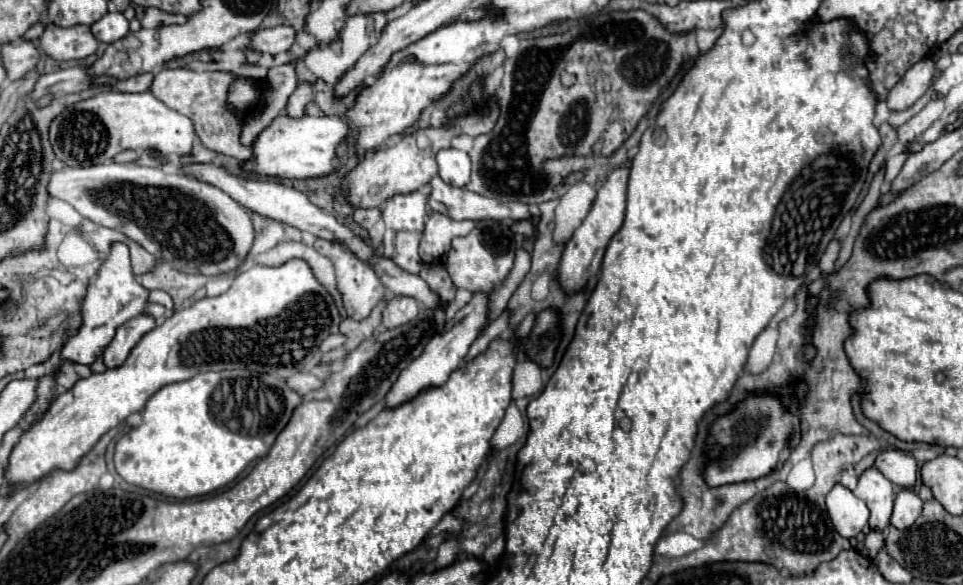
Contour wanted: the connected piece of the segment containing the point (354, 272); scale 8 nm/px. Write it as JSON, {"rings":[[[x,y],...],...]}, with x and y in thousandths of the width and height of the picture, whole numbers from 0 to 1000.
{"rings":[[[329,409],[327,412],[327,426],[342,439],[348,453],[348,474],[350,474],[350,497],[354,501],[356,511],[356,525],[360,532],[360,538],[367,549],[377,549],[379,542],[383,542],[383,535],[387,532],[387,525],[394,518],[394,474],[387,460],[387,453],[383,453],[381,446],[373,443],[367,429],[362,429],[356,415],[352,412],[340,412],[340,409]]]}

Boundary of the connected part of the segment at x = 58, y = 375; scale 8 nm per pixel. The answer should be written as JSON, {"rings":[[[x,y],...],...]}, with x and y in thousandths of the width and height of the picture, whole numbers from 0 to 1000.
{"rings":[[[63,621],[63,627],[57,634],[57,648],[59,648],[61,662],[74,665],[78,658],[78,651],[82,648],[82,641],[76,634],[74,621]]]}

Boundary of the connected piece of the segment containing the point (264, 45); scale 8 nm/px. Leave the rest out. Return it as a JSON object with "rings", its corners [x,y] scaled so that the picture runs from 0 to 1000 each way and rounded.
{"rings":[[[281,46],[281,50],[271,50],[265,56],[259,84],[288,94],[294,87],[300,87],[306,70],[306,50],[304,46]]]}

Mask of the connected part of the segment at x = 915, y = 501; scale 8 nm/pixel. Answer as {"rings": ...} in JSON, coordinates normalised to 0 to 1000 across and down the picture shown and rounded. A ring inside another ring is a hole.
{"rings":[[[936,836],[929,850],[925,894],[934,904],[946,901],[946,894],[950,894],[950,887],[956,880],[956,867],[958,867],[958,856],[954,853],[954,846],[950,846],[950,839]]]}

